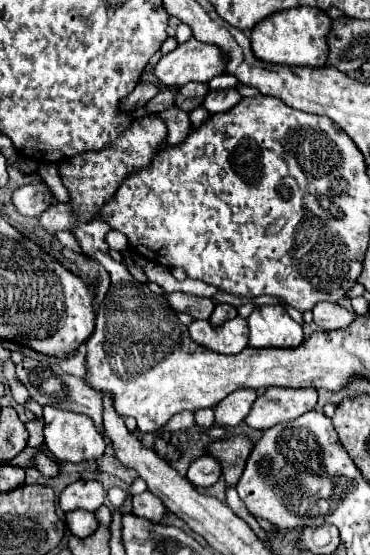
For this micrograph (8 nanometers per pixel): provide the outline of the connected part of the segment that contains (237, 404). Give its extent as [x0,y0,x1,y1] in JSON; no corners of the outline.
[215,390,255,428]

